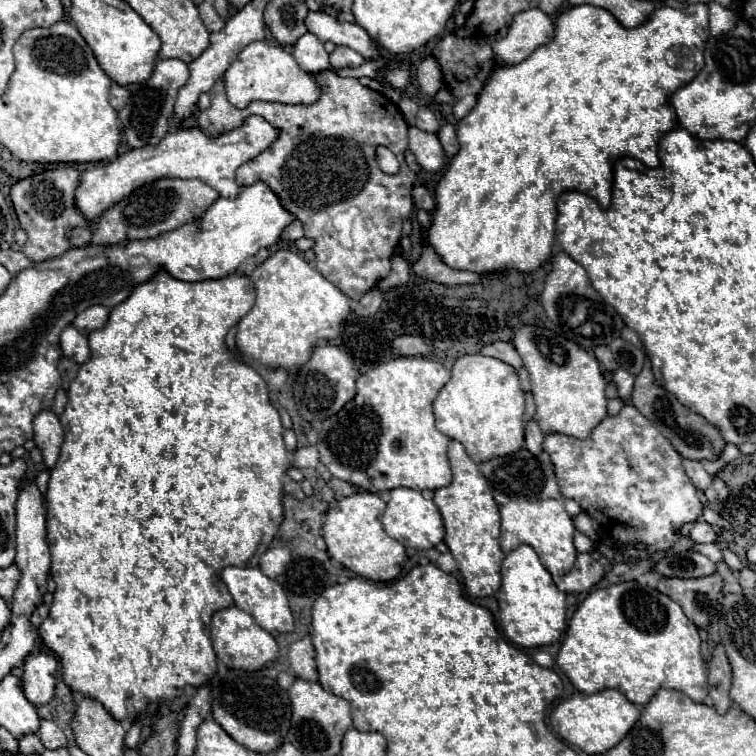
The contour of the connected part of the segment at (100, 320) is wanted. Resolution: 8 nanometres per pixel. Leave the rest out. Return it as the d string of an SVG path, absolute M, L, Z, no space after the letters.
M96 304L96 306L90 306L88 310L80 312L80 314L74 318L72 326L74 326L80 334L90 334L92 330L102 328L102 326L106 324L106 318L108 318L108 308Z

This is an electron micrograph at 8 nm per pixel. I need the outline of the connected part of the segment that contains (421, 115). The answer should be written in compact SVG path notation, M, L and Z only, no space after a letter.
M422 106L422 108L418 110L416 126L418 126L420 130L426 130L426 132L438 132L438 128L440 128L440 124L438 124L436 116L434 116L434 114L432 114L432 110L430 110L430 108L426 108L426 106Z

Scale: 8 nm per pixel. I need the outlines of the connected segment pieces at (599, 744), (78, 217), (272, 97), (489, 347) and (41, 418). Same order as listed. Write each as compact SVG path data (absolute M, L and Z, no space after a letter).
M602 690L596 694L576 692L562 704L558 704L550 714L550 726L558 732L568 744L578 746L586 754L604 754L614 748L628 730L640 718L640 710L618 690Z
M58 166L50 170L42 170L24 180L18 180L10 188L10 200L14 204L20 228L26 232L28 240L22 252L32 262L44 262L56 256L62 256L70 250L68 236L76 226L90 226L92 222L76 208L74 190L80 186L80 172L72 166Z
M260 40L260 42L252 42L248 44L238 58L230 64L230 68L224 74L224 86L226 86L226 96L228 102L236 108L246 108L250 102L254 100L264 100L264 102L282 102L282 104L314 104L320 98L320 90L318 84L314 80L312 74L304 72L298 62L294 60L294 56L280 44L270 44L268 40Z
M492 342L492 344L486 344L480 352L484 356L492 356L492 358L502 360L502 362L514 366L516 370L522 368L522 360L520 360L518 352L514 350L514 344L512 342Z
M44 410L34 418L34 442L42 452L44 466L52 470L60 456L60 446L64 442L64 430L52 410Z

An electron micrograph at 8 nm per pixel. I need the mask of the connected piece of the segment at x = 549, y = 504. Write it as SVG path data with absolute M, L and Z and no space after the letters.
M526 448L482 462L478 468L488 480L494 500L500 506L502 530L499 542L502 550L510 552L520 544L528 544L536 550L538 558L552 576L568 574L576 562L574 524L564 510L564 496L560 494L554 472L544 472L538 458Z

